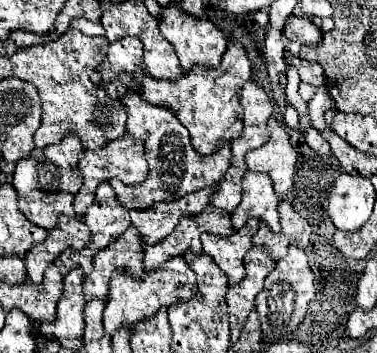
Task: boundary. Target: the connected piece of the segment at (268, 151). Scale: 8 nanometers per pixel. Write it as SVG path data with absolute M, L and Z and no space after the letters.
M276 117L268 119L268 129L270 129L270 141L254 151L248 151L246 165L254 173L268 173L280 201L288 201L290 187L294 187L292 177L298 153L292 147L290 135L286 133L284 125Z

